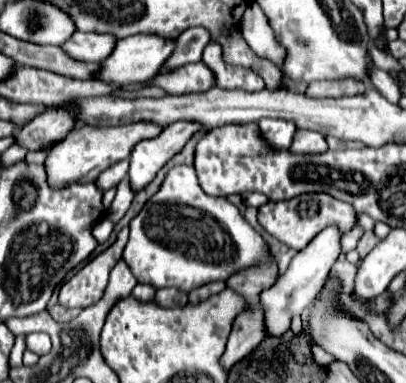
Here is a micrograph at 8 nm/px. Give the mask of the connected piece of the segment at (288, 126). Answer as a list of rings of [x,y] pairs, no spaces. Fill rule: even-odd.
[[[263,119],[263,121],[259,121],[259,129],[263,129],[263,137],[267,137],[267,141],[271,141],[271,145],[279,145],[279,149],[289,149],[297,127],[293,121]]]

